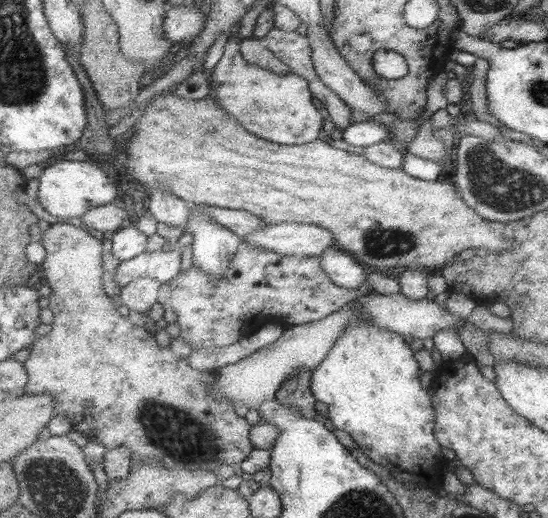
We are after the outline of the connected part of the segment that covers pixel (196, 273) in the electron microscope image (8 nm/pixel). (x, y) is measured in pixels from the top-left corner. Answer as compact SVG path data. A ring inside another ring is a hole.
M245 240L238 248L238 253L232 260L228 272L221 279L217 277L213 279L202 268L193 265L187 272L181 272L171 280L170 290L168 308L176 314L176 324L180 327L179 337L193 346L193 350L213 350L213 348L225 348L225 346L237 344L243 338L243 334L247 334L245 328L249 326L249 318L263 316L263 320L271 318L271 322L284 324L286 327L311 324L323 320L353 300L368 294L368 292L351 290L335 284L327 275L319 257L285 256Z

